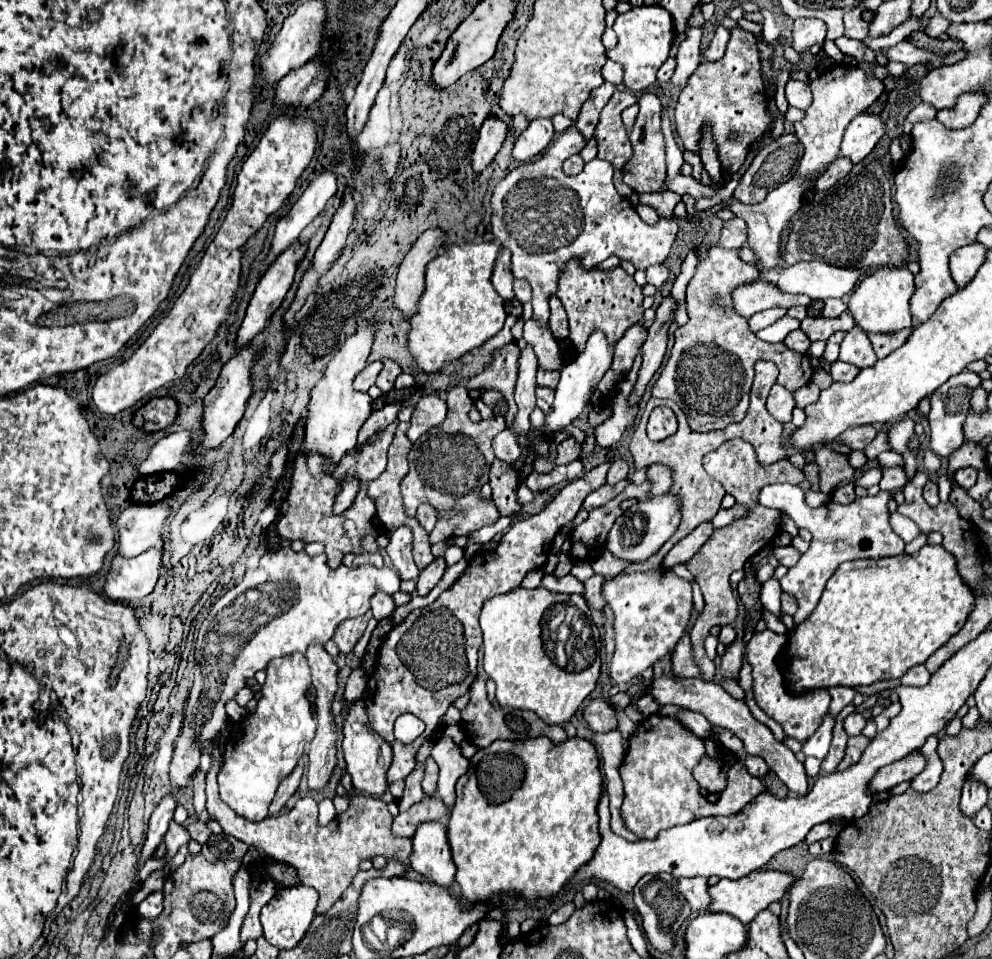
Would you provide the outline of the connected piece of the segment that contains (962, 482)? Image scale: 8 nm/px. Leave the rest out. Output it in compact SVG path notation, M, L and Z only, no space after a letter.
M972 467L958 469L958 471L954 473L954 479L956 479L956 483L958 483L960 487L970 489L970 487L976 483L976 469L972 469Z

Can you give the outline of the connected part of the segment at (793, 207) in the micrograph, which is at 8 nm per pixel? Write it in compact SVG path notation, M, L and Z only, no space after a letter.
M790 179L784 185L772 189L772 193L768 193L766 199L762 203L756 203L756 205L746 205L746 203L734 199L734 197L728 197L728 199L722 201L730 211L736 213L736 217L746 221L746 225L748 225L748 245L760 257L758 269L762 269L762 267L776 267L778 263L782 263L782 249L780 249L782 233L790 225L792 215L800 209L802 193L804 193L802 179Z

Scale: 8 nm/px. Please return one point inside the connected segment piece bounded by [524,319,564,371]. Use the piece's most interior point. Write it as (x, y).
(546, 348)

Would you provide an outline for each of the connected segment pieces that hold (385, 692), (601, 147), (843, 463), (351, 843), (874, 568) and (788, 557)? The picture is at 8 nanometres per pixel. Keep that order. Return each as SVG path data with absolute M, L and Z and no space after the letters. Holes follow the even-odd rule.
M610 463L598 465L584 477L568 483L546 509L528 519L516 521L508 529L508 533L502 535L498 549L476 553L462 577L450 589L446 589L432 605L424 609L414 609L384 637L378 649L376 669L368 679L368 687L362 699L366 703L372 729L390 743L394 753L392 765L388 769L388 783L406 779L412 773L418 747L424 743L426 737L436 733L436 727L440 725L446 709L474 683L478 649L482 645L478 615L484 601L520 587L528 571L542 569L550 555L552 539L566 523L576 517L586 495L606 483L608 469ZM402 713L412 713L426 723L424 733L410 745L404 745L394 737L394 721Z
M616 91L600 113L600 121L594 131L598 157L608 161L618 171L622 171L624 165L632 159L632 143L622 125L620 113L634 103L638 103L638 97L632 91Z
M820 447L816 451L816 463L820 467L820 491L832 493L838 485L850 483L856 475L854 467L848 463L848 457L832 451L830 447Z
M224 745L212 747L212 767L206 773L206 795L208 795L208 815L210 819L216 819L226 835L232 835L246 845L264 851L270 859L286 863L298 871L298 877L304 885L314 887L320 893L320 903L316 907L316 913L326 913L346 891L346 887L352 883L354 875L360 871L360 863L366 859L372 859L374 855L382 855L386 859L396 859L400 863L410 865L412 857L412 839L410 837L398 837L392 833L392 813L388 811L386 803L380 797L374 795L352 795L348 811L334 817L328 825L318 823L318 805L312 797L298 799L296 805L280 813L272 819L264 819L260 823L252 823L240 815L236 815L226 803L222 803L218 795L218 771L222 767L222 753Z
M924 545L914 555L896 555L884 559L856 559L842 563L832 579L828 579L820 603L812 615L788 631L786 653L790 665L784 673L794 693L808 693L814 689L830 689L836 685L862 687L876 681L896 681L910 667L924 663L936 649L940 649L960 627L972 611L974 595L960 579L956 561L942 545Z
M792 545L776 547L776 549L774 549L774 555L776 555L776 559L778 559L782 565L786 565L786 567L794 567L794 565L798 563L798 559L800 559L800 553L798 553Z

